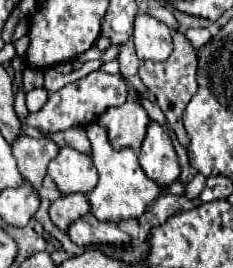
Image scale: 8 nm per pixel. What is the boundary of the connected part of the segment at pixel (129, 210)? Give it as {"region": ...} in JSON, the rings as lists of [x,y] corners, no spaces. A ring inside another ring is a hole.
{"region":[[[91,123],[91,127],[87,127],[85,131],[87,131],[87,137],[89,137],[91,147],[93,147],[93,153],[91,153],[93,165],[99,171],[99,183],[89,193],[91,213],[99,221],[105,221],[105,223],[139,219],[145,213],[145,209],[149,207],[149,203],[153,203],[163,193],[163,189],[143,173],[143,169],[137,161],[137,155],[129,147],[121,149],[121,151],[115,151],[111,147],[111,143],[107,141],[107,131],[103,131],[101,125]]]}

